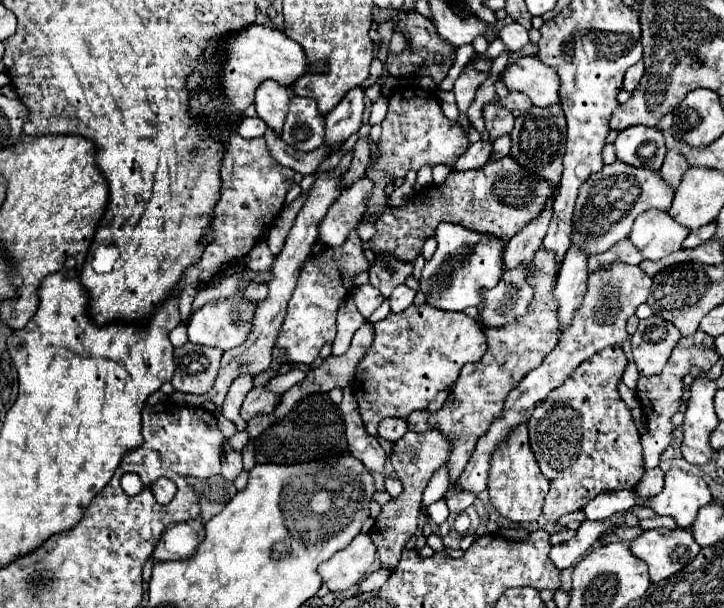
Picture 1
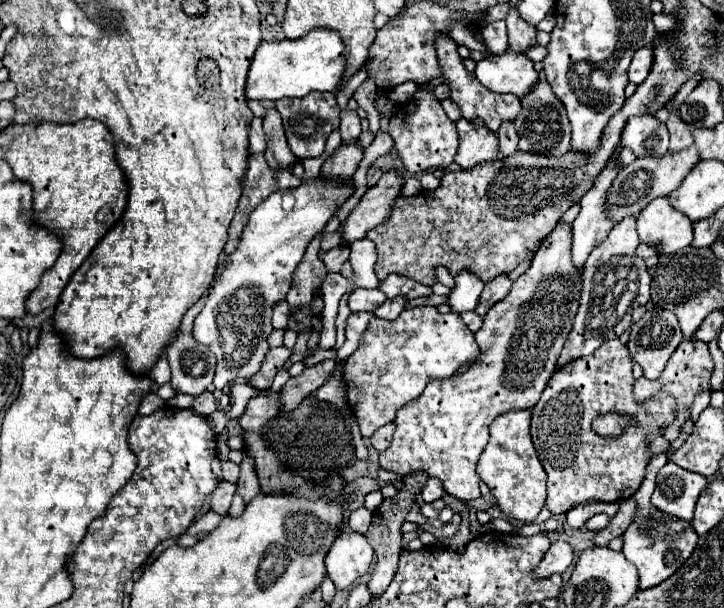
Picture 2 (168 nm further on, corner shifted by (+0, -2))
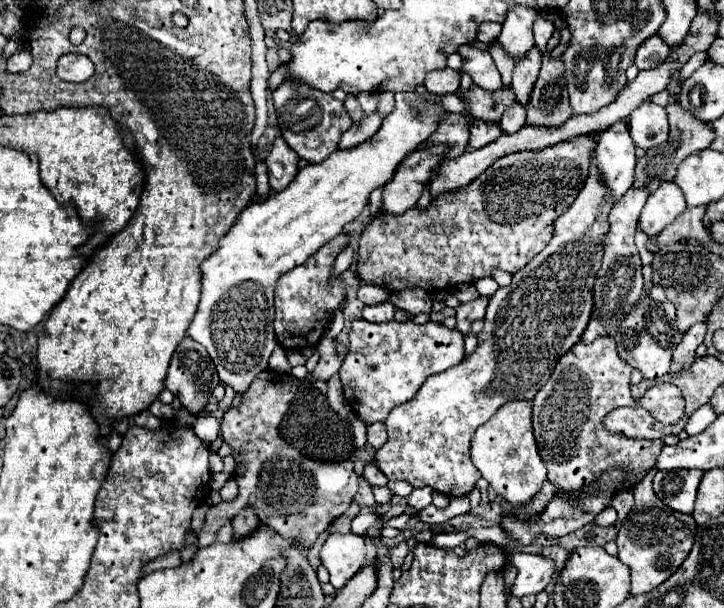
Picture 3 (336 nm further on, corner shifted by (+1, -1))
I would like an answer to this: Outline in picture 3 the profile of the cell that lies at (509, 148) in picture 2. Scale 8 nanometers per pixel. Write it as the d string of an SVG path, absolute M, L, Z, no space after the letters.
M513 103L501 117L499 127L503 129L505 135L513 135L515 131L519 131L525 125L525 107L519 103Z

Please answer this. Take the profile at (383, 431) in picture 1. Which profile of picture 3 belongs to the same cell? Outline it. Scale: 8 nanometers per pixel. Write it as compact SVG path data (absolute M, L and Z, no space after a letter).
M371 423L371 425L367 425L367 443L373 449L379 449L379 447L383 447L387 443L385 423Z

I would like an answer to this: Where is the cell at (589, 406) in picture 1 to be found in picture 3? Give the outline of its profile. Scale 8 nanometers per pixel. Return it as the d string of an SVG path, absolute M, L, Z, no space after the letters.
M599 337L589 345L575 343L575 347L559 359L551 379L533 399L533 431L539 455L547 467L547 479L557 491L565 495L579 495L589 485L595 485L597 479L601 479L601 475L611 467L627 469L627 479L617 485L621 491L635 487L655 465L659 451L665 447L663 441L625 439L605 431L601 425L603 415L621 405L639 405L663 425L675 425L683 417L685 409L681 391L671 383L659 383L641 399L633 399L631 365L619 359L613 337Z

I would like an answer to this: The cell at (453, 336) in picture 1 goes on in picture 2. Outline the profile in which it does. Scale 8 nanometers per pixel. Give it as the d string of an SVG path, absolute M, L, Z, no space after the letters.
M416 306L404 310L396 320L372 318L358 350L344 364L348 406L360 424L362 436L370 438L380 426L394 422L396 410L418 398L430 380L454 376L460 366L476 360L476 356L474 334L456 312L440 314L432 306Z

